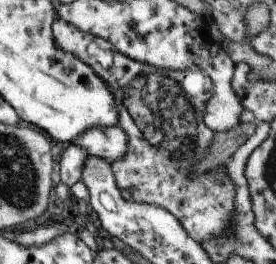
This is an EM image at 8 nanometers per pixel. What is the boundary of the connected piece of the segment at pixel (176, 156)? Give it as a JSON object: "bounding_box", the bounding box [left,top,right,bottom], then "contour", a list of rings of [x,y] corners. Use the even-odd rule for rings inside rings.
{"bounding_box":[50,17,235,244],"contour":[[[56,17],[50,29],[53,41],[60,50],[71,53],[83,63],[87,63],[91,70],[95,71],[95,75],[99,75],[111,89],[111,95],[115,99],[115,107],[119,113],[117,124],[127,137],[125,155],[109,164],[117,188],[127,189],[135,203],[149,203],[169,211],[180,222],[185,233],[196,243],[200,244],[209,239],[225,239],[225,235],[229,235],[227,223],[231,221],[231,213],[235,209],[233,207],[235,185],[231,183],[228,176],[221,183],[217,183],[207,177],[205,172],[191,173],[193,171],[191,167],[204,158],[204,151],[208,148],[214,133],[202,121],[203,109],[212,91],[209,77],[195,66],[190,66],[181,72],[165,71],[131,60],[112,49],[105,39],[79,31],[77,27],[73,27],[71,23],[65,23],[59,17]]]}

